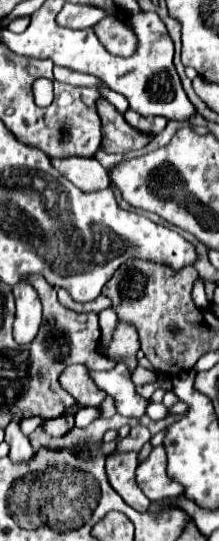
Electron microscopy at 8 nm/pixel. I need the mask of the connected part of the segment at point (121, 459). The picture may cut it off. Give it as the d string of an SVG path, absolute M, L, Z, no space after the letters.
M113 452L107 456L107 476L113 486L113 490L135 510L147 512L149 510L149 498L141 492L141 488L135 482L135 468L139 464L137 452Z

